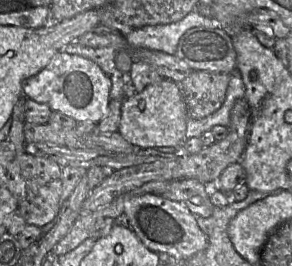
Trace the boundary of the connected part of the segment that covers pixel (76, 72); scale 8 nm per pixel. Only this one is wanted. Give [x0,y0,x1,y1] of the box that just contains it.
[23,50,111,123]

